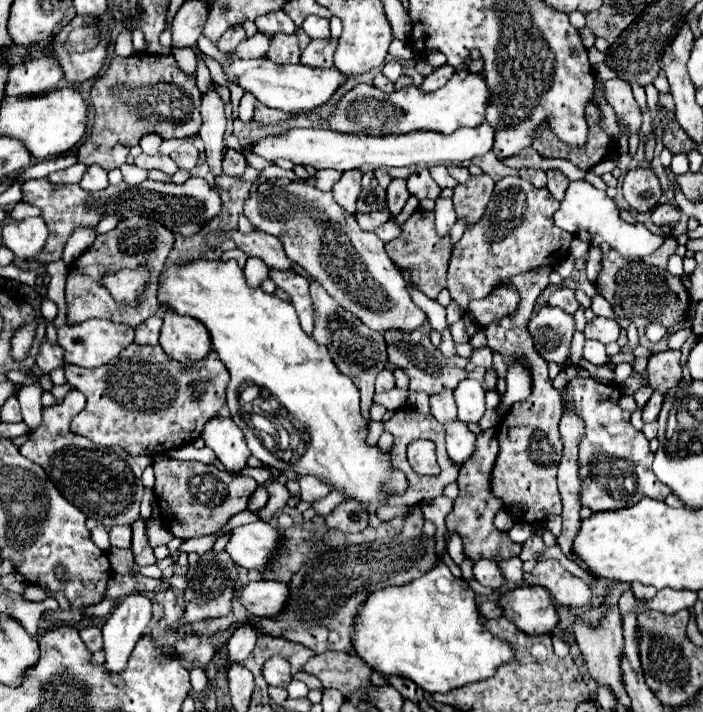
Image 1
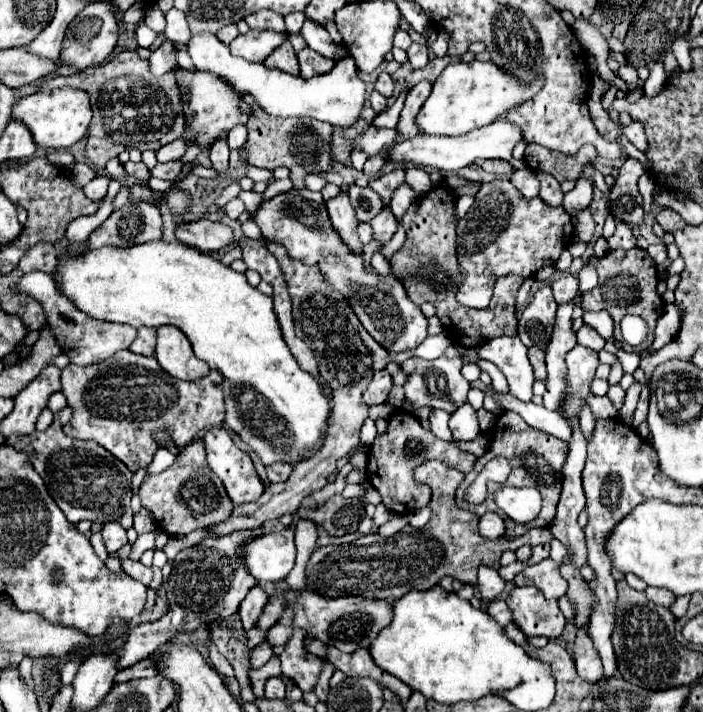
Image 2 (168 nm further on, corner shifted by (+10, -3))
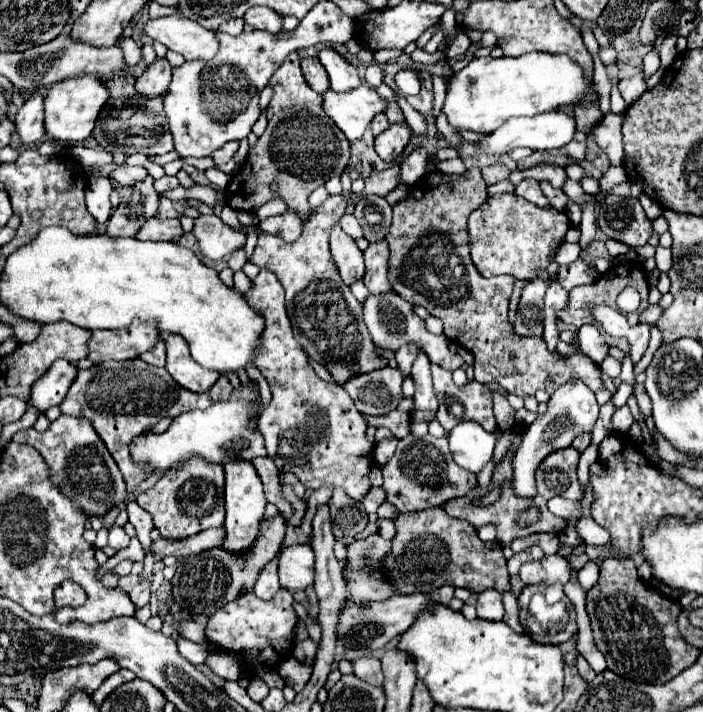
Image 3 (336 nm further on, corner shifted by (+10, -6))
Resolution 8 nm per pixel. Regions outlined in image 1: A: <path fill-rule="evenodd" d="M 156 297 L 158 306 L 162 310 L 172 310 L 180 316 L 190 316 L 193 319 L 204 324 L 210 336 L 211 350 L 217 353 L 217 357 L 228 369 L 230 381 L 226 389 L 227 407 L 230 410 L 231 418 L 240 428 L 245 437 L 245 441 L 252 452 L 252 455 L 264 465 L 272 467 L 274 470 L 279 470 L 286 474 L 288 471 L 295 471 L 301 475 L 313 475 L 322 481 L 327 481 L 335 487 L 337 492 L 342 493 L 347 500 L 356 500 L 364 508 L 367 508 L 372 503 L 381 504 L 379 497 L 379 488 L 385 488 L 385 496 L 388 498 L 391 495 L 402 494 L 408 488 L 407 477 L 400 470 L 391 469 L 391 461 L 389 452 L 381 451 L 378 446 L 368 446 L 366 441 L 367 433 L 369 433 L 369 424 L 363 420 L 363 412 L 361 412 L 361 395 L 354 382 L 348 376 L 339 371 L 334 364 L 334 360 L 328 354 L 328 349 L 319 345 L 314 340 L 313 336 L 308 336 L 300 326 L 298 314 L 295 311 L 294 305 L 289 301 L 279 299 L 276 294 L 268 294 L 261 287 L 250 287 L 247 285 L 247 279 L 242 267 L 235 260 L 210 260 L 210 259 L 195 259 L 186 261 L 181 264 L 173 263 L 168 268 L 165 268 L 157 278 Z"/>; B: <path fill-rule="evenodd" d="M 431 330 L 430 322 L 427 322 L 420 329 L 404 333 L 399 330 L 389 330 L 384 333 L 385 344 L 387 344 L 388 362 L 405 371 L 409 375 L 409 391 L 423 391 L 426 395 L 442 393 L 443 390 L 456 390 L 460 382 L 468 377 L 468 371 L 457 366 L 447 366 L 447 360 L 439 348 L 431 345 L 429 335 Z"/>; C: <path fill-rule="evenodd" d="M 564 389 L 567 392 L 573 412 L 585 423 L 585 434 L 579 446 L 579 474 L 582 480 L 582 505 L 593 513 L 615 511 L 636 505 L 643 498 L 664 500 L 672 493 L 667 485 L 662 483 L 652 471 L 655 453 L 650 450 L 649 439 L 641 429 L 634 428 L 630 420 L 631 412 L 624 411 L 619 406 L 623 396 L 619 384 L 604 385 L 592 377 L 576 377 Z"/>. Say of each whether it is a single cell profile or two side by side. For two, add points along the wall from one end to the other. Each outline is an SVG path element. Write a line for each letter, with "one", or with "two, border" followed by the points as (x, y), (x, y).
A: one
B: one
C: one

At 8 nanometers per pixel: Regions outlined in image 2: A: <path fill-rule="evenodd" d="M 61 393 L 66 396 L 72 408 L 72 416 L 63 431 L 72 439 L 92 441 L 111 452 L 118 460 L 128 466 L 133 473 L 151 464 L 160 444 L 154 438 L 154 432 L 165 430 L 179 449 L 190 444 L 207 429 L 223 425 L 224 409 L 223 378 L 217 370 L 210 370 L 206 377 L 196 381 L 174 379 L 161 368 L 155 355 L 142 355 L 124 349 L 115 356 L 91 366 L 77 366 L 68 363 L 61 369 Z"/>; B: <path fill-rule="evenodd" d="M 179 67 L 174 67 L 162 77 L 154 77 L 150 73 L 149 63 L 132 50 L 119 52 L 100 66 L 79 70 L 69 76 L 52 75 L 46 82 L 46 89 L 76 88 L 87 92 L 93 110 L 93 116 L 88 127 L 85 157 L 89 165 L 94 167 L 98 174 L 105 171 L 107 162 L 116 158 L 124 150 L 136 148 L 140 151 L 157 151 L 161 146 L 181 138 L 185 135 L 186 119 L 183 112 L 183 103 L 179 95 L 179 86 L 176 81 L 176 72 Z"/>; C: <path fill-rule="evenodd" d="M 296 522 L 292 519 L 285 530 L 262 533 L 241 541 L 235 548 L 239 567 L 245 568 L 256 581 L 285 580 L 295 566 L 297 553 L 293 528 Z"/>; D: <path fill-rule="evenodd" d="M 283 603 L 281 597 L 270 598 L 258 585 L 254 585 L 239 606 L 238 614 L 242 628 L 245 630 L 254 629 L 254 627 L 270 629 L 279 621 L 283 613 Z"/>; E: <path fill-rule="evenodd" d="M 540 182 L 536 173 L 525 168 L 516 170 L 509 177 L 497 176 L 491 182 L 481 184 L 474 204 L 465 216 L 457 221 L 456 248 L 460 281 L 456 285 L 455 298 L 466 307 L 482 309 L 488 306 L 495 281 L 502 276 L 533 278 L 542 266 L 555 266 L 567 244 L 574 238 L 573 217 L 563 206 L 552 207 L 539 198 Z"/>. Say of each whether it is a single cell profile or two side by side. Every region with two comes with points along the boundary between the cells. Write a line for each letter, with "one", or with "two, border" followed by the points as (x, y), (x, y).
A: one
B: one
C: one
D: two, border (270, 598), (257, 619), (257, 626)
E: two, border (509, 177), (509, 181), (523, 195), (529, 198), (538, 197)

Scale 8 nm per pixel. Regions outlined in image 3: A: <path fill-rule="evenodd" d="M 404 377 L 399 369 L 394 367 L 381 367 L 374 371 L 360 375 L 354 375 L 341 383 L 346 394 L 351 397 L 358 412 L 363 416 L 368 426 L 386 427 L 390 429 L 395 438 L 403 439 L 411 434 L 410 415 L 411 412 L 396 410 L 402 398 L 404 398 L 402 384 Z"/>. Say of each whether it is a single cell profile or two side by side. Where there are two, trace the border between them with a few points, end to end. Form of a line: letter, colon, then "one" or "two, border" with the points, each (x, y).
A: two, border (395, 410), (383, 415), (363, 416)

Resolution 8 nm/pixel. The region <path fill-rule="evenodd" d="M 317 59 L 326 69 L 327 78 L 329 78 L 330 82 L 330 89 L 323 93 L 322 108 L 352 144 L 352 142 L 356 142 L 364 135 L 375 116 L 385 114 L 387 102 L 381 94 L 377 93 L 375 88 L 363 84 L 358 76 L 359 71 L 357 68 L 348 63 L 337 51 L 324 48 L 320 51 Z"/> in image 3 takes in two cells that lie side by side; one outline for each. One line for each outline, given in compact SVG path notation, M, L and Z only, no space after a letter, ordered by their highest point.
M324 48L317 59L327 71L332 90L345 93L364 85L358 76L357 68L348 63L337 51Z
M368 85L345 93L330 88L323 93L322 108L352 144L364 135L375 116L385 114L387 102Z

